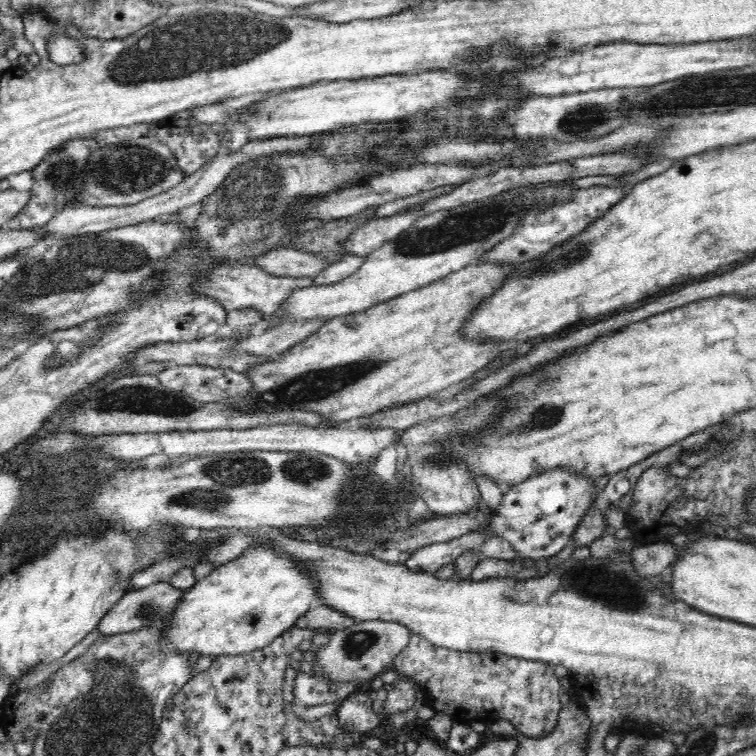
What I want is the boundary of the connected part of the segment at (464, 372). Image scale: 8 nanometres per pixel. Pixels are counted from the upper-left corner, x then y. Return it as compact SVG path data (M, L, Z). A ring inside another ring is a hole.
M470 264L461 268L459 271L451 272L450 275L443 276L439 281L431 282L426 287L416 289L397 296L396 298L387 300L384 303L375 304L368 308L368 311L356 312L344 316L338 316L331 318L323 324L323 327L319 328L319 331L313 332L307 339L297 342L291 349L286 352L281 352L277 355L270 355L263 363L256 363L249 368L249 371L243 373L251 380L251 389L247 392L247 395L243 397L230 398L228 397L225 402L239 410L240 412L267 412L268 414L274 414L278 410L305 410L306 412L317 412L321 414L321 417L325 422L332 422L336 424L338 422L344 422L344 420L350 420L351 418L362 418L370 416L370 414L376 414L376 412L382 412L382 410L388 410L392 406L399 406L400 404L406 404L406 402L416 402L416 400L422 400L452 384L458 384L461 380L466 380L472 377L472 375L482 368L486 368L487 364L494 360L505 348L511 346L510 342L502 340L472 340L463 336L463 324L465 320L471 315L471 312L478 308L478 304L484 302L484 297L490 296L497 288L505 281L505 278L517 267L517 264Z

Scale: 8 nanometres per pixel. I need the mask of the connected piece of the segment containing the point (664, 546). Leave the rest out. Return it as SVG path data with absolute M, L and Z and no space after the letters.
M667 540L642 546L636 545L629 555L638 576L644 579L655 579L665 575L668 567L676 562L675 558L678 556L675 550L674 544Z

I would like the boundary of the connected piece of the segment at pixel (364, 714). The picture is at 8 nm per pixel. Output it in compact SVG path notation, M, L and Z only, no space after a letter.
M350 693L337 708L339 727L346 732L365 733L379 726L382 718L372 708L373 694Z

